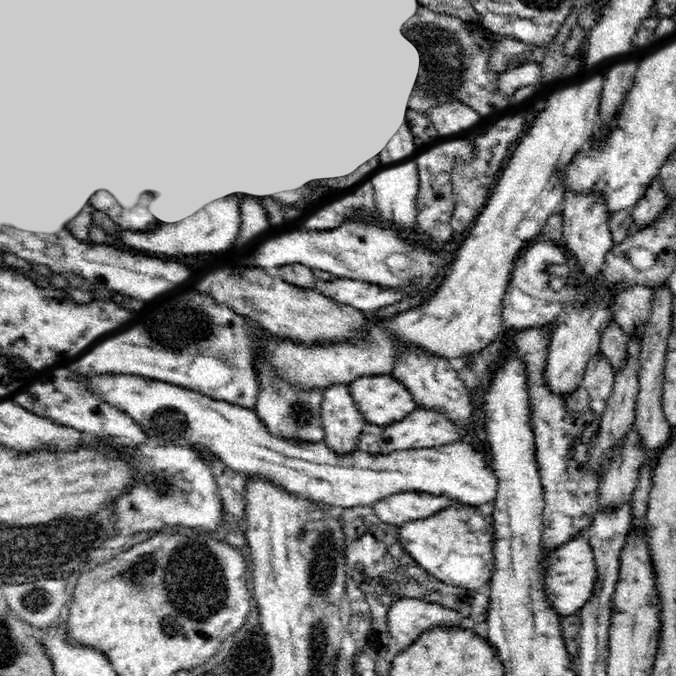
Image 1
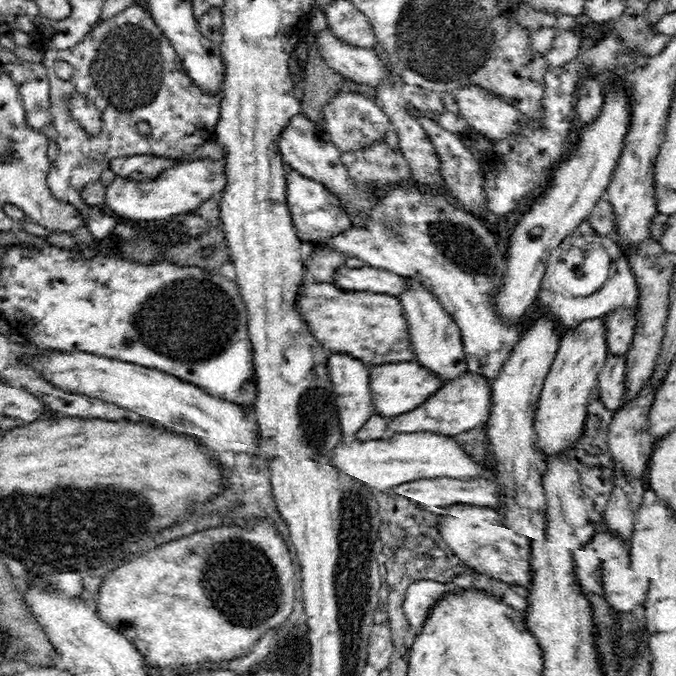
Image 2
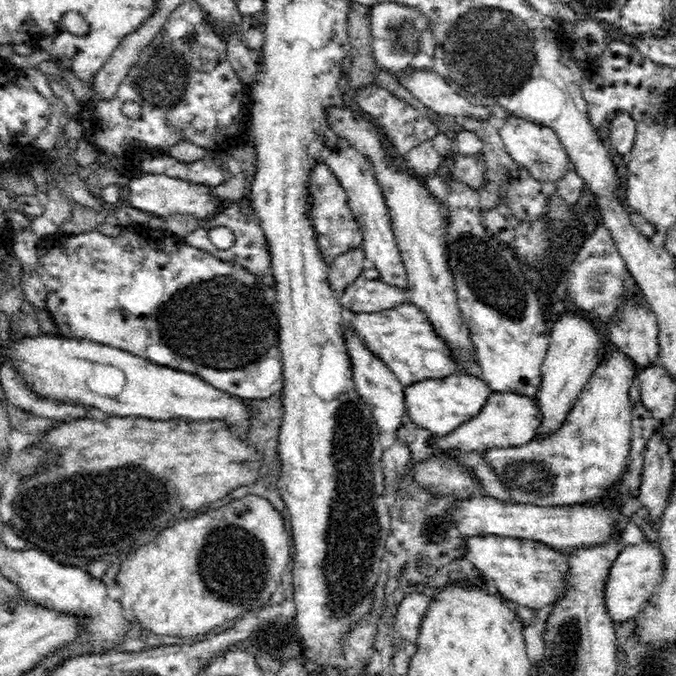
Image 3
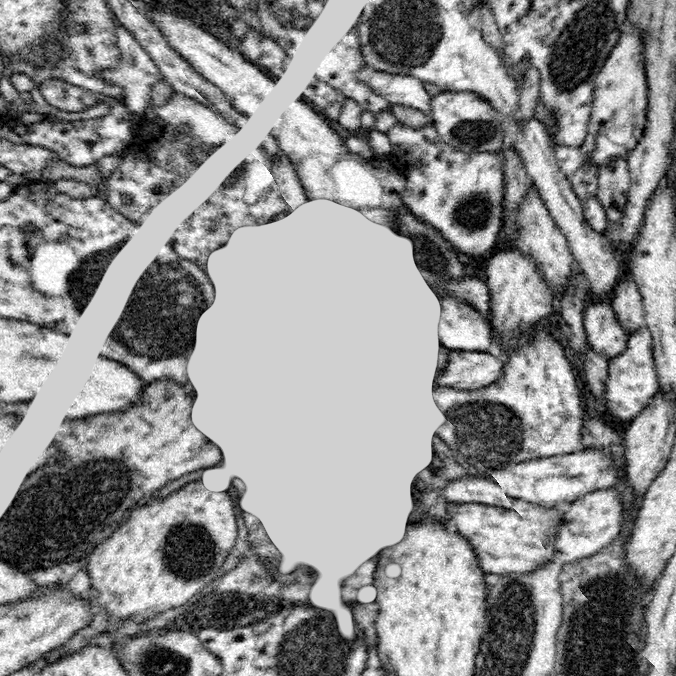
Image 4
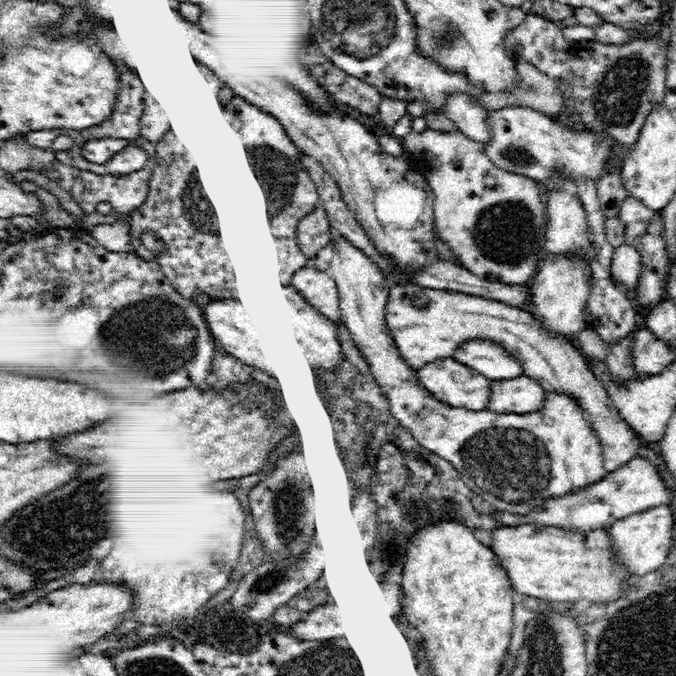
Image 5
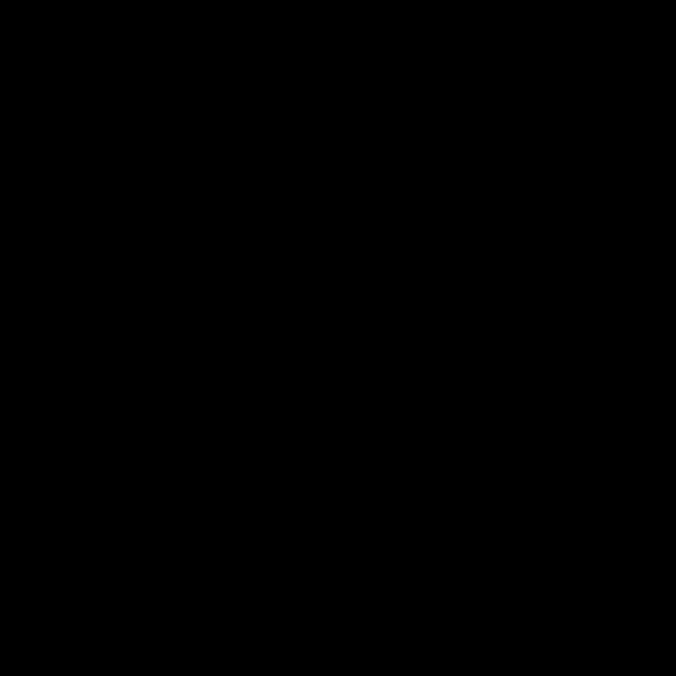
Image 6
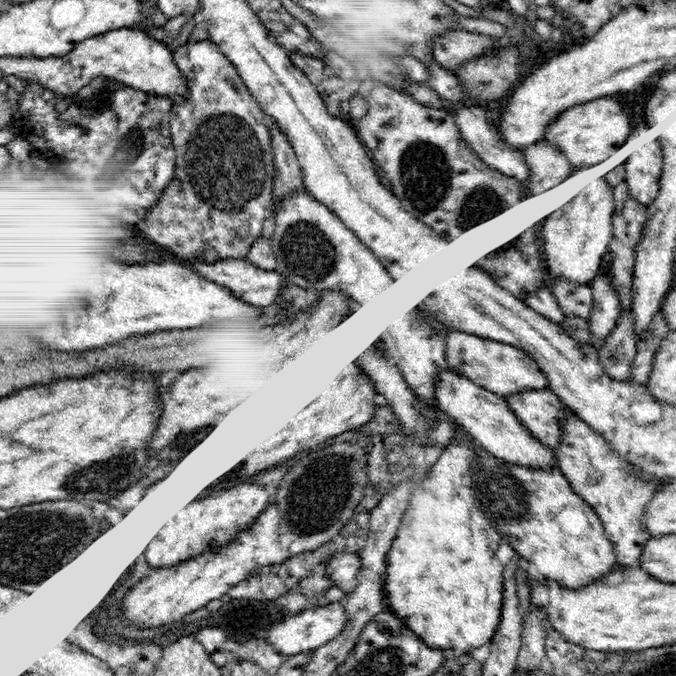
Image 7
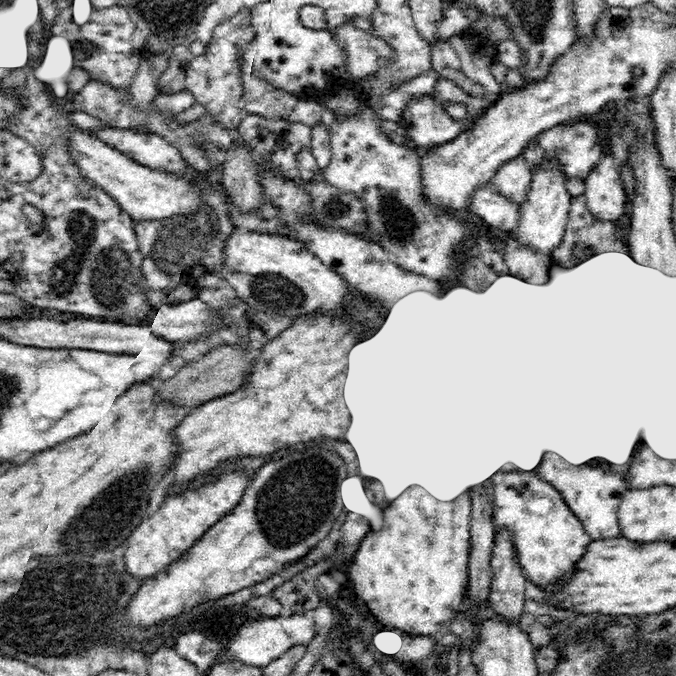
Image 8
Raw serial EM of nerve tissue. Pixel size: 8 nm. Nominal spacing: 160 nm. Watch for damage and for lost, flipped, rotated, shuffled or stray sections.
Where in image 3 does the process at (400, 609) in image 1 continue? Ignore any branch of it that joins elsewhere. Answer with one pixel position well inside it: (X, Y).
(411, 613)

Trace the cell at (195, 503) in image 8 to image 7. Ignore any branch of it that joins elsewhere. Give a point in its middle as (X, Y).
(211, 523)

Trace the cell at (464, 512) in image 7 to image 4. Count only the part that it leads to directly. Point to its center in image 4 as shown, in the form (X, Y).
(434, 600)

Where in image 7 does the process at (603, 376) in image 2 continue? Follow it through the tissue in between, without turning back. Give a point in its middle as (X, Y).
(672, 375)

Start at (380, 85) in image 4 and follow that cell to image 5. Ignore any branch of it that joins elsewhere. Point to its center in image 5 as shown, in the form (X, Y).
(472, 120)

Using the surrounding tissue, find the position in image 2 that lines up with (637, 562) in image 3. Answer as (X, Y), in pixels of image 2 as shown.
(618, 542)

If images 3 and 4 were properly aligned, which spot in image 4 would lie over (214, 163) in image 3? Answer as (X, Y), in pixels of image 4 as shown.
(111, 134)

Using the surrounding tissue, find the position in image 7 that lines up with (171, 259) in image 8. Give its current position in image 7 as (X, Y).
(213, 174)

